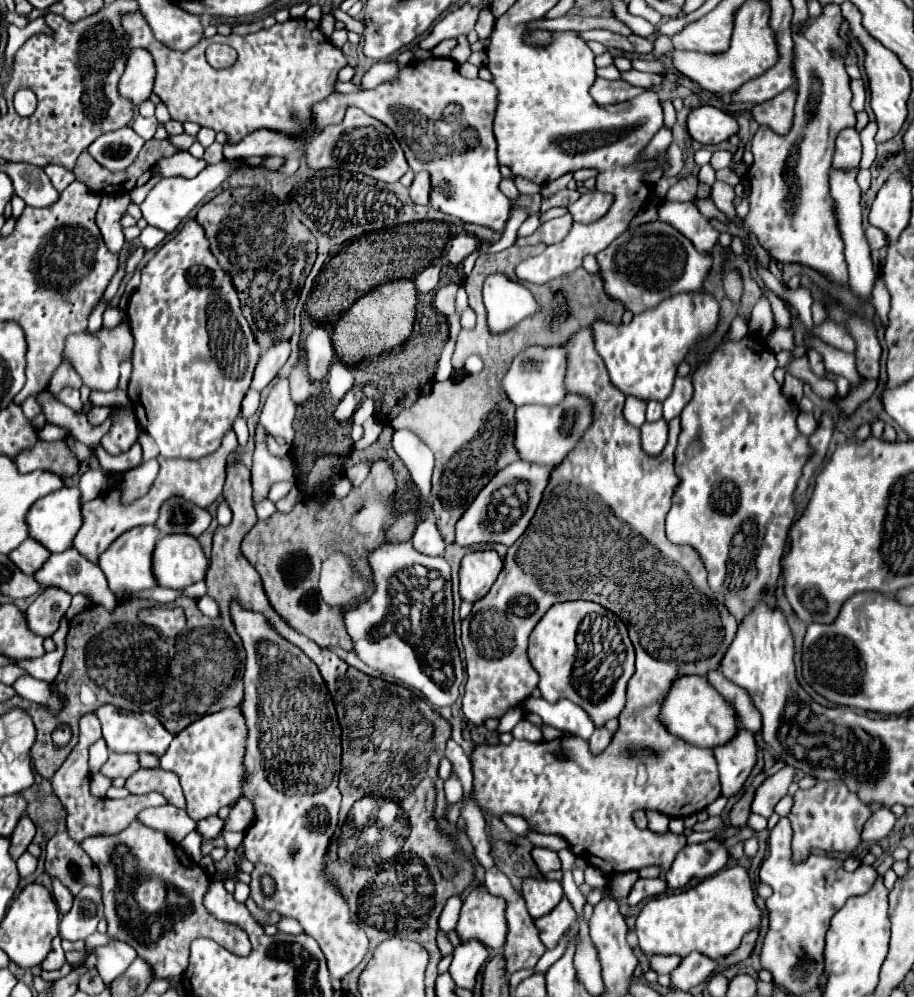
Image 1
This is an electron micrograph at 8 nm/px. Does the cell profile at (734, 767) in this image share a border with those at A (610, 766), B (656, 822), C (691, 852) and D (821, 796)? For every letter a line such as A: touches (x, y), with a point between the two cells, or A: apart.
A: touches (718, 771)
B: apart
C: apart
D: apart

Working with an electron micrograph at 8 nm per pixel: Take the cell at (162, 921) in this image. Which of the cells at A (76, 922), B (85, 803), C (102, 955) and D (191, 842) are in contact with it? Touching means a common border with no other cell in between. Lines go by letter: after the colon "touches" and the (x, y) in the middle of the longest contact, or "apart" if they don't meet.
A: touches (102, 902)
B: touches (108, 833)
C: touches (128, 944)
D: touches (186, 852)

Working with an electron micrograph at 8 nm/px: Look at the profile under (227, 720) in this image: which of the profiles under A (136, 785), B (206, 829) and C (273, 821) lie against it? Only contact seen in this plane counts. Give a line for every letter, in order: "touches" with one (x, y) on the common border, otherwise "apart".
A: touches (179, 783)
B: touches (206, 817)
C: touches (245, 749)

